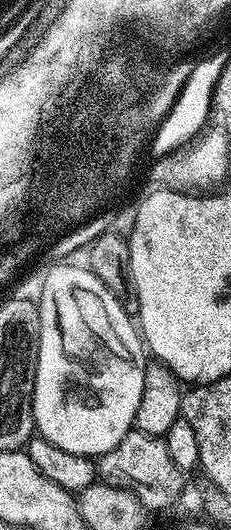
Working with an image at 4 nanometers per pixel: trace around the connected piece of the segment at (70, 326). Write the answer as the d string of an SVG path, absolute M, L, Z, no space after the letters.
M58 262L53 265L54 269L46 276L46 281L42 284L42 297L37 297L36 303L40 314L40 350L38 351L38 365L36 366L36 386L34 387L34 427L37 435L43 436L48 442L60 446L60 450L68 450L68 454L80 454L97 458L112 450L134 428L136 418L136 406L140 406L140 394L144 394L144 370L148 363L148 349L142 339L142 333L136 327L131 313L122 308L121 302L115 298L96 278L96 274L91 272L89 267L74 262Z

